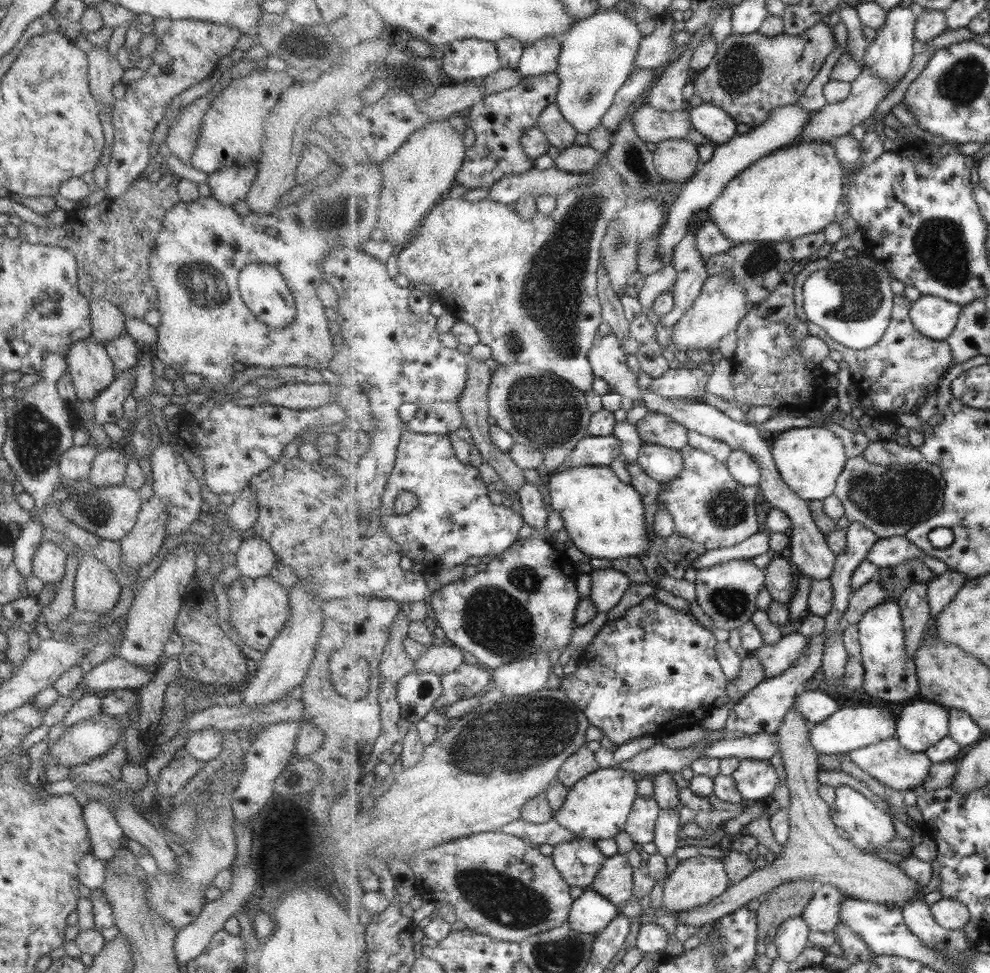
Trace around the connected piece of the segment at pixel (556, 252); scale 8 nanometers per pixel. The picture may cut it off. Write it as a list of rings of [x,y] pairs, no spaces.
[[[606,155],[596,169],[599,176],[595,182],[581,186],[577,190],[569,190],[567,194],[557,196],[557,208],[551,214],[543,214],[543,212],[535,212],[533,220],[523,220],[523,216],[516,209],[509,210],[505,204],[493,202],[489,198],[485,200],[467,200],[467,198],[449,198],[445,197],[434,210],[427,215],[422,226],[415,233],[409,246],[397,253],[399,273],[404,275],[411,283],[423,283],[435,290],[438,300],[448,312],[452,314],[456,320],[464,320],[475,326],[481,337],[481,343],[491,347],[492,358],[491,363],[494,366],[515,365],[515,363],[527,364],[539,370],[551,371],[555,376],[559,376],[573,384],[581,392],[589,392],[593,390],[593,380],[595,373],[589,360],[589,350],[593,348],[593,342],[599,335],[599,326],[604,323],[602,313],[602,300],[598,291],[598,271],[602,260],[603,239],[607,235],[607,227],[611,220],[617,217],[617,212],[623,209],[625,205],[632,201],[625,194],[625,178],[621,176],[611,166],[609,156]]]

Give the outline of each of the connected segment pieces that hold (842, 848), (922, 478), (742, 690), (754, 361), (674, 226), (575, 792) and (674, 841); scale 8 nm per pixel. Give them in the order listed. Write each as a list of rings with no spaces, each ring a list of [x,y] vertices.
[[[793,706],[777,732],[780,754],[786,770],[786,786],[789,788],[789,837],[772,863],[753,871],[745,880],[730,886],[725,894],[717,899],[685,911],[675,911],[679,924],[701,928],[705,924],[714,925],[724,916],[745,907],[751,900],[767,894],[782,884],[807,879],[824,884],[837,885],[846,896],[857,900],[871,900],[881,904],[895,904],[903,908],[907,902],[920,898],[923,886],[907,875],[899,864],[883,860],[873,853],[864,852],[849,839],[841,838],[837,825],[831,816],[831,807],[819,796],[819,752],[810,740],[810,723]]]
[[[859,455],[848,460],[845,471],[839,478],[838,488],[834,493],[846,508],[846,518],[849,523],[863,524],[879,539],[891,536],[906,536],[915,526],[928,522],[944,506],[947,482],[941,468],[930,464],[928,461],[921,463],[897,464],[894,466],[882,466],[881,464],[870,464],[867,457]]]
[[[744,653],[741,660],[741,672],[735,682],[728,684],[725,695],[729,695],[729,702],[733,702],[735,706],[764,680],[765,666],[761,663],[761,659]]]
[[[793,272],[785,275],[775,292],[762,303],[753,305],[738,326],[738,342],[731,364],[732,386],[739,404],[748,404],[751,408],[772,406],[806,412],[820,410],[829,398],[827,392],[832,374],[823,374],[819,364],[795,350],[795,344],[802,343],[810,335],[809,327],[798,317],[796,284],[797,275]]]
[[[789,104],[772,113],[772,116],[759,127],[752,128],[748,133],[737,135],[729,142],[716,147],[715,154],[709,162],[700,165],[695,176],[688,180],[679,190],[677,199],[673,202],[667,212],[667,223],[659,232],[659,259],[665,265],[674,261],[674,254],[680,248],[681,243],[691,226],[695,214],[699,210],[708,210],[715,201],[723,194],[727,185],[737,178],[745,169],[749,168],[755,161],[769,156],[776,150],[789,146],[799,135],[803,134],[804,129],[809,124],[814,112],[801,110],[799,104]]]
[[[607,767],[592,772],[573,785],[563,808],[554,812],[554,819],[573,834],[583,836],[586,840],[594,842],[607,838],[615,839],[625,832],[631,811],[634,810],[634,802],[639,798],[638,779],[635,772],[623,768]]]
[[[682,806],[671,808],[671,810],[662,810],[656,823],[656,837],[654,844],[657,846],[657,852],[669,858],[675,854],[675,850],[683,843],[679,838],[681,822],[679,822],[679,810]]]

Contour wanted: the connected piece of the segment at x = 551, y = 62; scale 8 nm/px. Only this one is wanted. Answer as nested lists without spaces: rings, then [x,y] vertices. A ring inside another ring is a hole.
[[[563,37],[541,40],[525,49],[518,71],[525,76],[541,76],[549,72],[558,72]]]

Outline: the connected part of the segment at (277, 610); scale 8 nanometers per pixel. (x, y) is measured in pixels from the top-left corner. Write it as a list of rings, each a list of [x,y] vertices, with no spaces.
[[[239,575],[227,587],[225,595],[229,601],[230,625],[235,628],[243,644],[251,646],[260,653],[267,651],[271,641],[279,634],[289,618],[288,589],[279,586],[269,575],[255,579]]]

